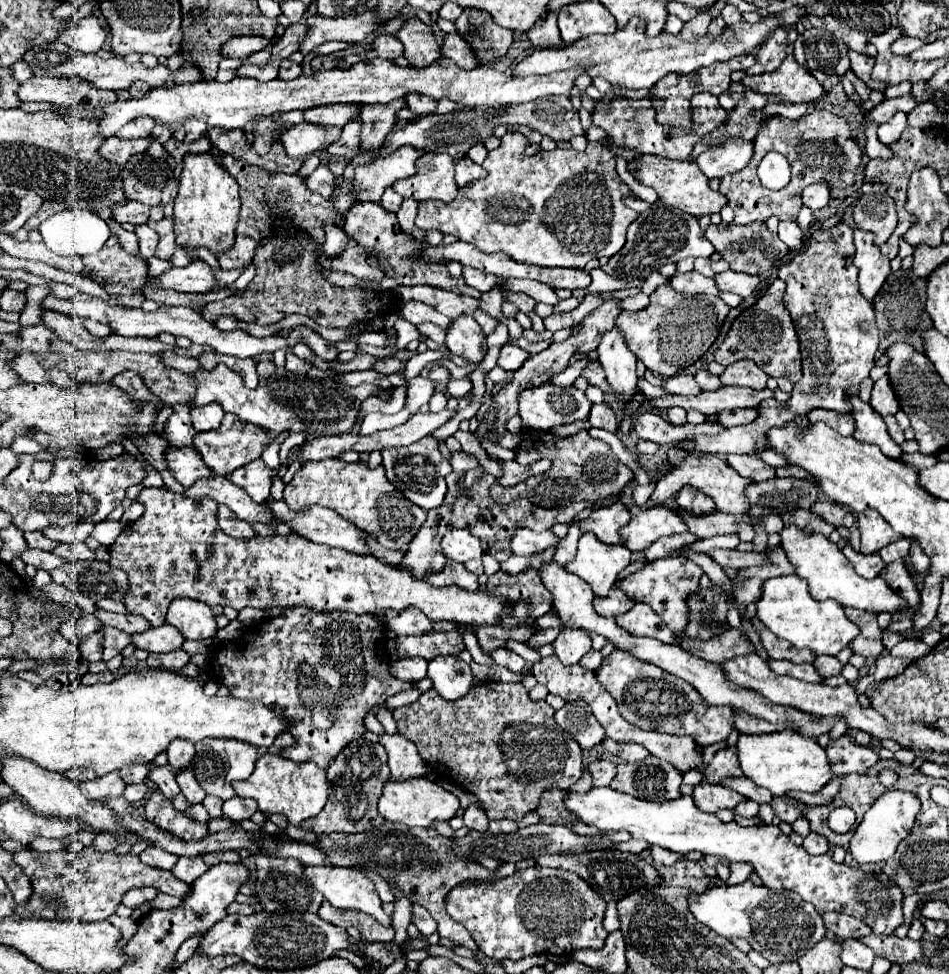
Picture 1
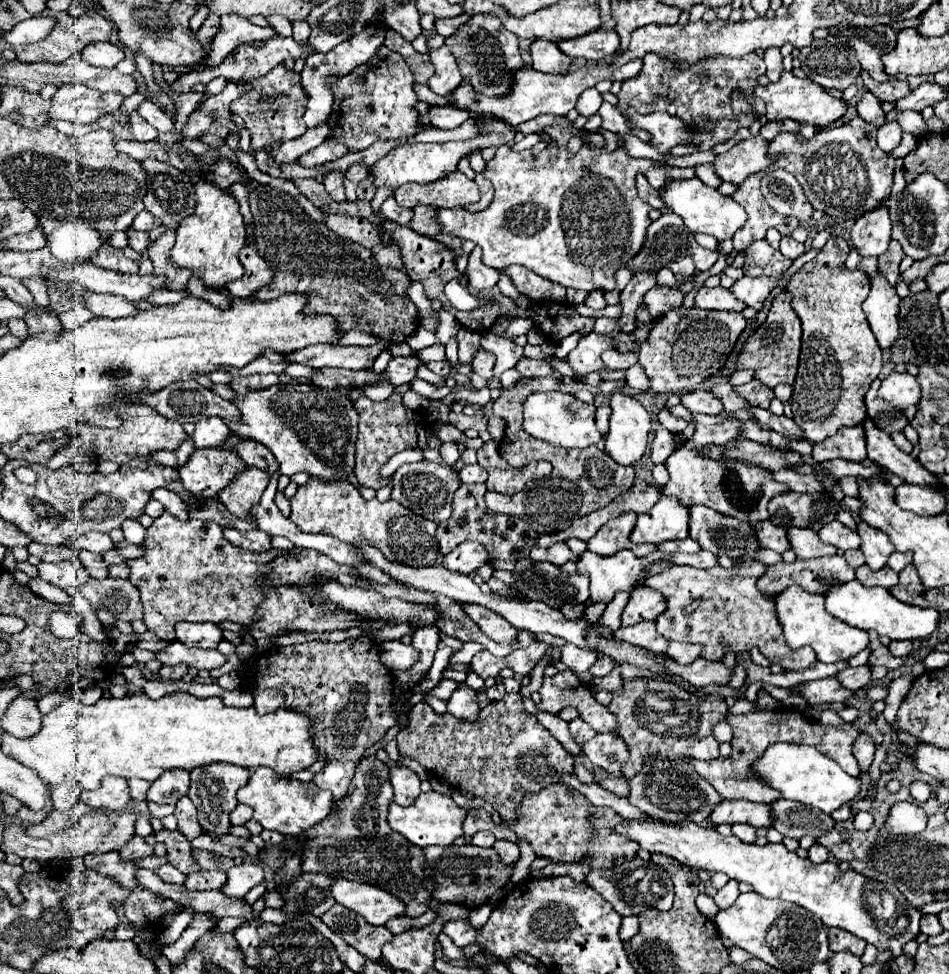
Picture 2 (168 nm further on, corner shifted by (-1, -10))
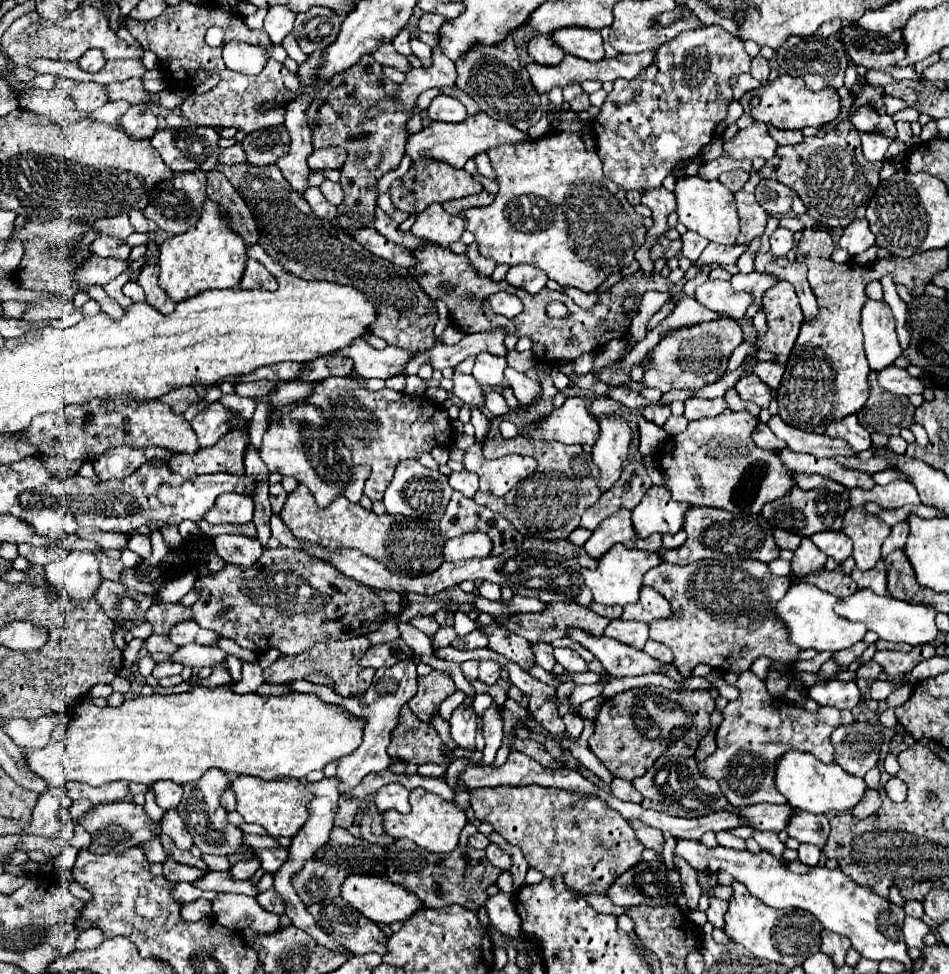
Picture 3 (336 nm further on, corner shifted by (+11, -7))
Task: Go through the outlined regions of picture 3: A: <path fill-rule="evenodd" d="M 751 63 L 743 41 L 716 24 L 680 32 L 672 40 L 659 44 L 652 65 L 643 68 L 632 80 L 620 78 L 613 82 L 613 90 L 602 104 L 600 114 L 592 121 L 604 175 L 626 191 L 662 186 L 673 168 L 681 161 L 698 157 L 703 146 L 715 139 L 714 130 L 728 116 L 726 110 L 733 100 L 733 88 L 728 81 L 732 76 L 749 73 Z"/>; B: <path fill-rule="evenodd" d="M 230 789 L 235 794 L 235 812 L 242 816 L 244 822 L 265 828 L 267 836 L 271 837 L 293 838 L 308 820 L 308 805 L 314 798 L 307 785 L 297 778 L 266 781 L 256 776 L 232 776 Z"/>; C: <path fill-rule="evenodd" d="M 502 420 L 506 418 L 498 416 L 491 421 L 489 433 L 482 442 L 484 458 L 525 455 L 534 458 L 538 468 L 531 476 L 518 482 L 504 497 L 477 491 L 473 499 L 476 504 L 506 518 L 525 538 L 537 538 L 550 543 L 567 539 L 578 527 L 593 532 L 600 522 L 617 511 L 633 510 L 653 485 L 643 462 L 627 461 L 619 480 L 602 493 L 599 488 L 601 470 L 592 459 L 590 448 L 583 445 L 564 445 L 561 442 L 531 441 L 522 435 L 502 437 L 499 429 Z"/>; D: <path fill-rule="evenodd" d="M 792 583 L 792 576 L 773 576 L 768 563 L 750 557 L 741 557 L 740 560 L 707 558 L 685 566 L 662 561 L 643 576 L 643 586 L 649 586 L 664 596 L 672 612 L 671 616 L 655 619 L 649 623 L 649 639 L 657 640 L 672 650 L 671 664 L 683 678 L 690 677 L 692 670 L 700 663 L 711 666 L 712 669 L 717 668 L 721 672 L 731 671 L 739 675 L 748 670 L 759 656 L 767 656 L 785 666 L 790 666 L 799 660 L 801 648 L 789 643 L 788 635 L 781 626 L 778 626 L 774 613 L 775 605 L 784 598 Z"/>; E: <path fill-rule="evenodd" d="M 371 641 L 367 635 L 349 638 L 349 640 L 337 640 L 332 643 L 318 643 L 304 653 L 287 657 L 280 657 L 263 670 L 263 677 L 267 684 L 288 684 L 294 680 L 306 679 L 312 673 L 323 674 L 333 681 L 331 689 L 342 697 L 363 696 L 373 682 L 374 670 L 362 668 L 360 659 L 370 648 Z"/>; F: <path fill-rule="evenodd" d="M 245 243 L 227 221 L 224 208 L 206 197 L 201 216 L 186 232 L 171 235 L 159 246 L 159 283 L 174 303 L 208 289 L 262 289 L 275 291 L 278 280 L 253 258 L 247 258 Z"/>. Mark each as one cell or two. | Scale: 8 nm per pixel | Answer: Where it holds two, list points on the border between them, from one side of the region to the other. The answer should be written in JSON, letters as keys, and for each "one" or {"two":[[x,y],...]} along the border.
{"A":"one","B":"one","C":{"two":[[603,493],[583,512],[579,520],[579,526]]},"D":"one","E":"one","F":{"two":[[247,258],[244,261],[244,268],[236,287]]}}

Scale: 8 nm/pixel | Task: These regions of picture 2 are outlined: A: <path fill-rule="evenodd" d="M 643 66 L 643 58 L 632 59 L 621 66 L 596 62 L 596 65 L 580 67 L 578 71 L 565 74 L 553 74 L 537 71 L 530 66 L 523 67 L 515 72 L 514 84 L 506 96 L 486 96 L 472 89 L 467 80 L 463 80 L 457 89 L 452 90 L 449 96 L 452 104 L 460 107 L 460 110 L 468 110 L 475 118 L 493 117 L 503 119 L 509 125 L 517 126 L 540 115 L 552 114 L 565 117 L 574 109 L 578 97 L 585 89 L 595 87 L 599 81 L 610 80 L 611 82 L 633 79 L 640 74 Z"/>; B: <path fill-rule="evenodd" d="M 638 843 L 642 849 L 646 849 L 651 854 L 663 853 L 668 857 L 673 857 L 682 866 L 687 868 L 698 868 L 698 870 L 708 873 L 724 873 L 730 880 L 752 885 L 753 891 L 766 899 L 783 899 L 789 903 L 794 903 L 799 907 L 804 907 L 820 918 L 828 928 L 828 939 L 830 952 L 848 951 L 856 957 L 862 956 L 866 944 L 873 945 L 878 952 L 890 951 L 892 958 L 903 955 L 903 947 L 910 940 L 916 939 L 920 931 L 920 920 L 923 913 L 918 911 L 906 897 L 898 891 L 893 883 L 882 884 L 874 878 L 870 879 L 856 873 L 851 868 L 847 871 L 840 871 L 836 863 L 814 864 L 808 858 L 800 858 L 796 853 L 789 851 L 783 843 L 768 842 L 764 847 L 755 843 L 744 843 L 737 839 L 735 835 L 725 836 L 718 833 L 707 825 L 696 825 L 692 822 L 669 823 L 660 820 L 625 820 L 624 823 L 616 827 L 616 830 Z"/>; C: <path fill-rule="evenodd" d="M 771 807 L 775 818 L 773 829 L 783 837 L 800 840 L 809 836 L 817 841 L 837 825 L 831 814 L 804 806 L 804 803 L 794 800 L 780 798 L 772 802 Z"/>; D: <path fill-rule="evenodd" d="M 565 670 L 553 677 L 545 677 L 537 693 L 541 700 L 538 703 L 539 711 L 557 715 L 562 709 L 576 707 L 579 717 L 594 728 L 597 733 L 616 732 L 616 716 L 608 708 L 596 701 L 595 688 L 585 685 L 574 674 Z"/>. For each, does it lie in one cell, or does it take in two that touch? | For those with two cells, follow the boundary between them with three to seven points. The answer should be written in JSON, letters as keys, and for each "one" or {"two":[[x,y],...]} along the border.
{"A":"one","B":{"two":[[828,928],[843,928],[859,936],[867,943]]},"C":"one","D":"one"}

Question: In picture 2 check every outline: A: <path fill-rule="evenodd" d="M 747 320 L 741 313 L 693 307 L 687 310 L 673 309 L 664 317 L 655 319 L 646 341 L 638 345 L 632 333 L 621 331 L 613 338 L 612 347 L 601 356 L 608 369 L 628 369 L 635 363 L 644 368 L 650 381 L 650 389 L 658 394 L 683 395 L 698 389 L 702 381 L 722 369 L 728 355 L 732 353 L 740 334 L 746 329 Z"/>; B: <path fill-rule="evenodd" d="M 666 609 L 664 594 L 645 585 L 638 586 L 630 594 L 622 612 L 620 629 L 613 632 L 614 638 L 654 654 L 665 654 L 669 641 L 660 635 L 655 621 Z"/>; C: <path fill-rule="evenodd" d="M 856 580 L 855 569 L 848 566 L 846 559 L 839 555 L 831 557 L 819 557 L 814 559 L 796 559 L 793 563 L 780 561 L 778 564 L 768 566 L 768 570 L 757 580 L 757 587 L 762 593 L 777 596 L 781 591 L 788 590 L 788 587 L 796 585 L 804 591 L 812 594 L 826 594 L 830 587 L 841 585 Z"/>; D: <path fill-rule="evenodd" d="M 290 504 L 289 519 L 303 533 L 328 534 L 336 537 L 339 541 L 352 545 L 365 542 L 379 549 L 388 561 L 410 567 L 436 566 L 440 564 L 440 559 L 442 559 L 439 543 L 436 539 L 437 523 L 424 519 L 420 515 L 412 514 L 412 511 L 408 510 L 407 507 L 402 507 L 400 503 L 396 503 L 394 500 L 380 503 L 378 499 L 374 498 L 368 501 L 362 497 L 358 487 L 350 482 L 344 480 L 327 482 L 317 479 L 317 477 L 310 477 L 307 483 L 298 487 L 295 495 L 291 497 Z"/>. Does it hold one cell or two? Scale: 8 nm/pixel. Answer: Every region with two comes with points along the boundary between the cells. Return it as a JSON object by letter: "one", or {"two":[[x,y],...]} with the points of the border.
{"A":{"two":[[612,347],[620,352],[635,350],[638,361]]},"B":{"two":[[654,622],[642,620],[631,625],[621,626]]},"C":"one","D":"one"}

